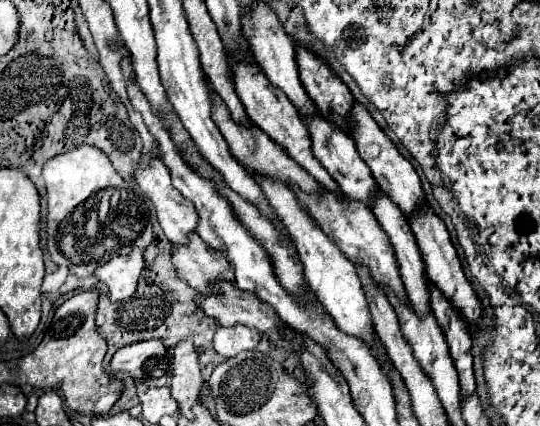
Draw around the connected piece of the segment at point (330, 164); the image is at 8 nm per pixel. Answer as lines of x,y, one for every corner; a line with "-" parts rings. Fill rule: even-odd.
309,115
303,119
311,141
313,141
313,155
317,157
317,161
327,169
327,173
335,179
335,183
339,185
339,189
355,199
355,201
363,201
365,205
369,205
371,197
377,193
377,183
369,171
369,167
365,165
365,161
359,157
357,149
355,149
355,141
351,137
345,137
345,133
341,133
341,129
333,129
333,125
329,125
329,121
325,121
325,117
317,115

